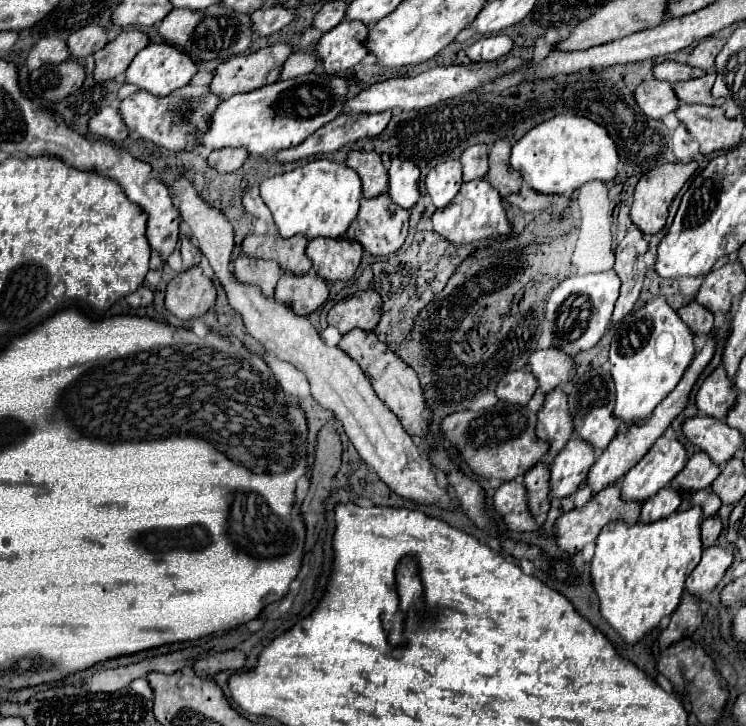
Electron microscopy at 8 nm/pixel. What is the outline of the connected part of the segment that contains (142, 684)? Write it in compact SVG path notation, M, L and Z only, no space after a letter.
M136 678L136 680L132 680L132 682L130 682L130 688L134 688L134 690L136 690L138 694L142 694L144 698L152 700L152 688L148 686L146 678Z

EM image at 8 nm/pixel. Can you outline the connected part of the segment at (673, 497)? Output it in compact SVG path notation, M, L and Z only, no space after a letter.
M662 488L662 492L658 492L654 498L650 498L650 502L642 504L638 522L648 524L648 522L662 520L662 518L670 516L672 512L676 512L678 506L680 506L680 494L672 488Z

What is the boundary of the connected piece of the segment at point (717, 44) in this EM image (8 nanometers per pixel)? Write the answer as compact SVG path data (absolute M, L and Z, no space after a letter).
M716 38L700 42L694 48L694 52L690 54L688 64L696 66L696 68L702 68L702 70L712 70L714 68L714 58L722 50L722 46L724 46L724 40L716 40Z

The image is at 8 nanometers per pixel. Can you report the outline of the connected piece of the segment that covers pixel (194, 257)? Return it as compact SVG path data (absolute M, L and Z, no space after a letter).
M182 238L180 254L182 254L182 272L186 272L188 268L194 268L202 260L202 252L198 250L194 238Z

